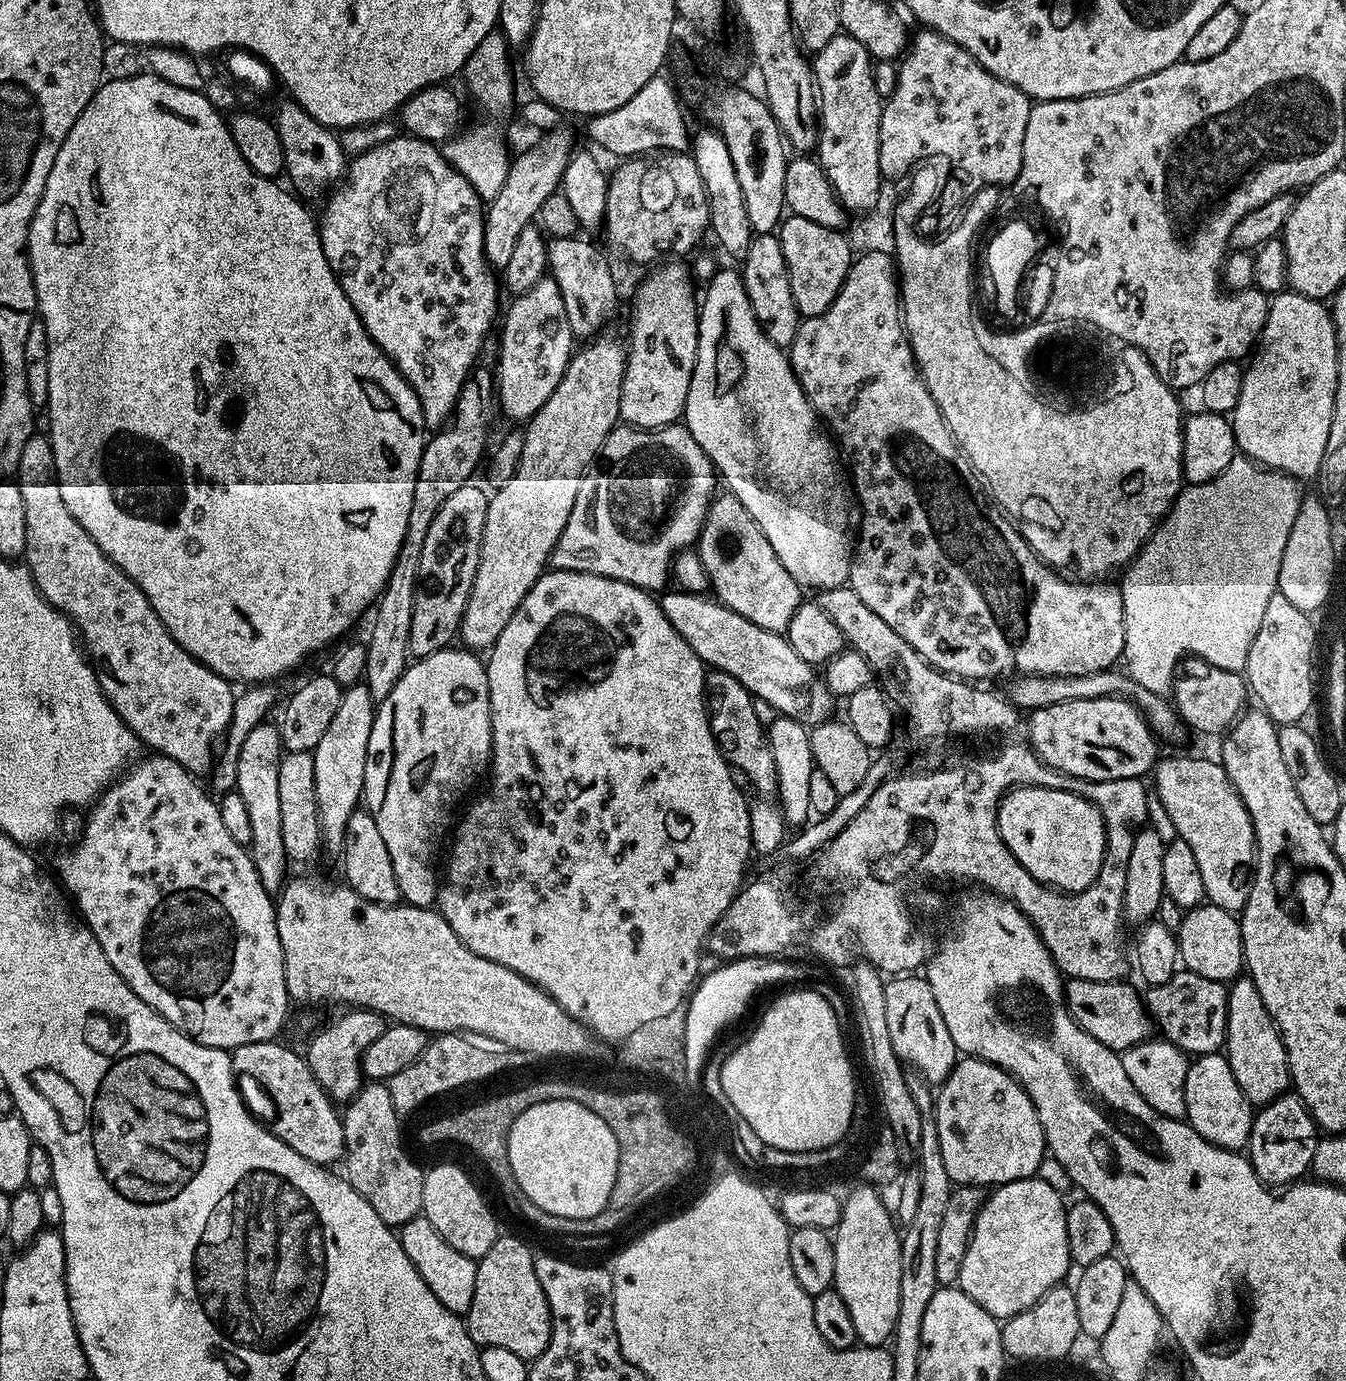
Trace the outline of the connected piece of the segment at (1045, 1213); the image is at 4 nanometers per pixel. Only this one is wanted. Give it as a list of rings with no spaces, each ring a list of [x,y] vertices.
[[[1038,1178],[1030,1180],[1015,1180],[1009,1184],[999,1185],[995,1189],[996,1192],[985,1199],[984,1204],[980,1207],[980,1213],[976,1215],[976,1225],[972,1227],[972,1236],[968,1239],[968,1249],[966,1250],[966,1259],[962,1262],[962,1274],[958,1281],[958,1287],[974,1302],[978,1302],[978,1306],[982,1306],[982,1310],[986,1310],[997,1321],[1003,1322],[1009,1320],[1014,1314],[1018,1314],[1022,1310],[1026,1310],[1030,1306],[1034,1306],[1038,1302],[1038,1298],[1042,1298],[1050,1291],[1051,1288],[1057,1287],[1061,1283],[1060,1280],[1067,1274],[1068,1268],[1072,1264],[1072,1255],[1070,1254],[1070,1246],[1068,1245],[1068,1235],[1066,1234],[1066,1200],[1061,1193],[1054,1190],[1054,1186],[1046,1186],[1046,1182],[1042,1182]]]

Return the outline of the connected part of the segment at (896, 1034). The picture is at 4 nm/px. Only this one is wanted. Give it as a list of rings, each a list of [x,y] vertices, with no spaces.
[[[900,974],[885,983],[886,990],[886,1027],[890,1033],[890,1046],[894,1046],[894,1054],[901,1065],[913,1068],[921,1081],[932,1086],[943,1084],[956,1065],[958,1053],[954,1046],[954,1038],[950,1038],[950,1030],[946,1030],[946,1022],[942,1022],[942,1014],[934,1002],[934,992],[930,990],[927,979],[920,974]]]

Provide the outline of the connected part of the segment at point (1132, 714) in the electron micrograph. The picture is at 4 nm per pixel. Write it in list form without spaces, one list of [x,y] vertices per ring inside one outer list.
[[[1107,696],[1106,698],[1086,698],[1085,700],[1075,700],[1074,702],[1058,702],[1054,706],[1046,706],[1045,708],[1033,708],[1030,715],[1032,716],[1028,720],[1028,737],[1026,737],[1027,743],[1030,745],[1033,752],[1040,757],[1040,760],[1044,764],[1049,764],[1054,770],[1064,772],[1068,776],[1074,778],[1082,778],[1083,780],[1121,780],[1122,778],[1144,778],[1153,771],[1154,765],[1158,759],[1158,753],[1156,753],[1156,744],[1158,740],[1153,735],[1151,729],[1148,727],[1148,723],[1145,720],[1143,714],[1135,708],[1129,700],[1120,700],[1116,696]]]

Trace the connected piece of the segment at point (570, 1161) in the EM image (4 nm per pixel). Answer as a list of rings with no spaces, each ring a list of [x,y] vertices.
[[[547,1100],[530,1106],[514,1122],[508,1135],[508,1157],[513,1168],[514,1178],[524,1191],[524,1196],[534,1202],[542,1210],[554,1214],[558,1218],[593,1219],[601,1215],[610,1205],[610,1194],[614,1190],[614,1182],[618,1174],[618,1142],[594,1114],[586,1106],[573,1100]]]

